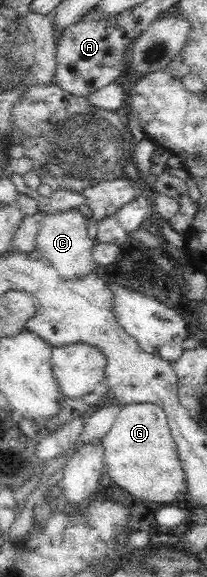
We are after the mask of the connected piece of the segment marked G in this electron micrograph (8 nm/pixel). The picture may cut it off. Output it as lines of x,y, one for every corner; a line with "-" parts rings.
149,403
124,405
112,428
100,439
111,480
134,498
161,505
175,503
185,486
183,467
166,418
160,406

